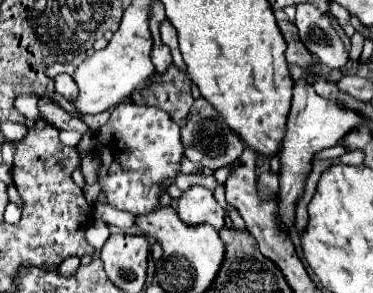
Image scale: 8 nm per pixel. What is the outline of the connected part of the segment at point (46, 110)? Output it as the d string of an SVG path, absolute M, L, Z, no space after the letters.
M39 100L39 112L49 124L53 124L59 130L75 130L75 132L81 132L81 134L85 134L89 130L83 120L69 116L63 108L57 108L55 104L49 104L45 100Z

